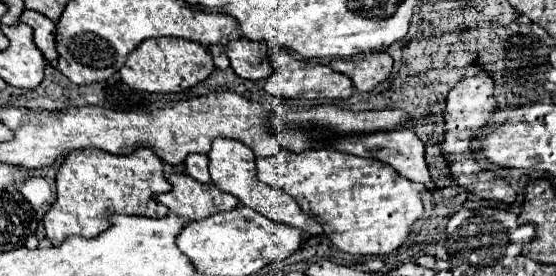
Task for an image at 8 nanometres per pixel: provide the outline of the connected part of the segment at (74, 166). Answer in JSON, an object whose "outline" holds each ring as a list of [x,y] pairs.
{"outline":[[[97,149],[71,151],[57,171],[55,185],[57,201],[43,217],[47,239],[51,239],[55,247],[71,235],[81,235],[87,239],[97,237],[109,227],[109,217],[113,213],[159,217],[161,203],[155,201],[155,193],[165,193],[172,188],[165,179],[161,159],[151,149],[137,149],[125,157],[109,155]]]}

